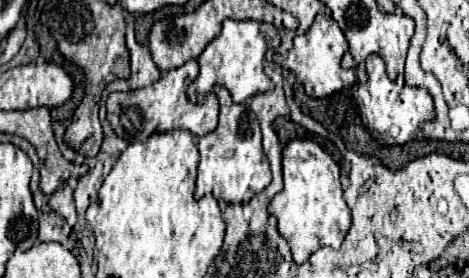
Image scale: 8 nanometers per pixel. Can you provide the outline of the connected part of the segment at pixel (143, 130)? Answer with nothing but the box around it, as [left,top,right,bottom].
[107,60,219,142]

